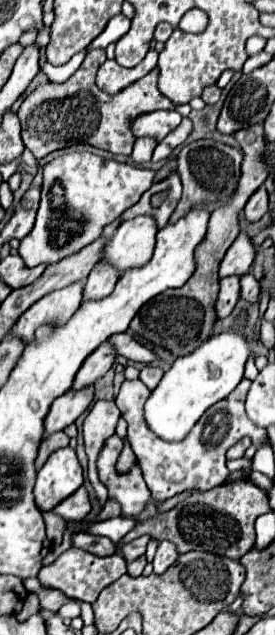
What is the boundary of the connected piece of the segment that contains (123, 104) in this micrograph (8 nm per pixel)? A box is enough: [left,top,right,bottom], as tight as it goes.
[17,50,175,160]

